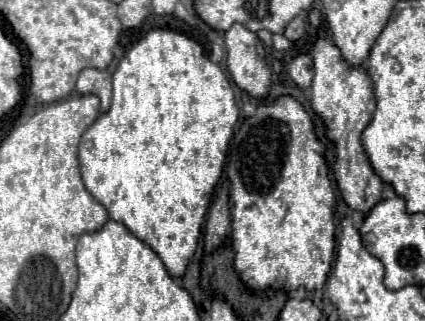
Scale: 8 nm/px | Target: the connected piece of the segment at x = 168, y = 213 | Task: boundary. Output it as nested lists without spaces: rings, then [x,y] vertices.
[[[154,28],[142,40],[138,40],[124,54],[124,58],[118,62],[112,80],[114,80],[114,96],[112,96],[110,110],[104,112],[102,116],[98,116],[80,138],[78,158],[80,158],[82,180],[86,184],[86,190],[108,210],[108,216],[112,220],[116,220],[116,222],[122,222],[134,236],[138,236],[142,242],[146,242],[162,258],[162,262],[164,262],[166,270],[170,272],[170,276],[178,278],[178,276],[184,274],[186,264],[190,262],[190,258],[196,252],[198,238],[200,238],[200,232],[202,232],[202,224],[204,224],[208,206],[212,202],[214,188],[216,188],[216,184],[218,184],[218,180],[222,176],[222,166],[225,165],[228,142],[230,142],[230,138],[234,134],[234,124],[238,120],[238,108],[236,108],[232,84],[226,78],[226,74],[222,72],[222,68],[208,60],[208,56],[204,54],[204,48],[198,42],[194,42],[192,38],[188,38],[188,36],[180,34],[180,32],[174,32],[170,28]]]

